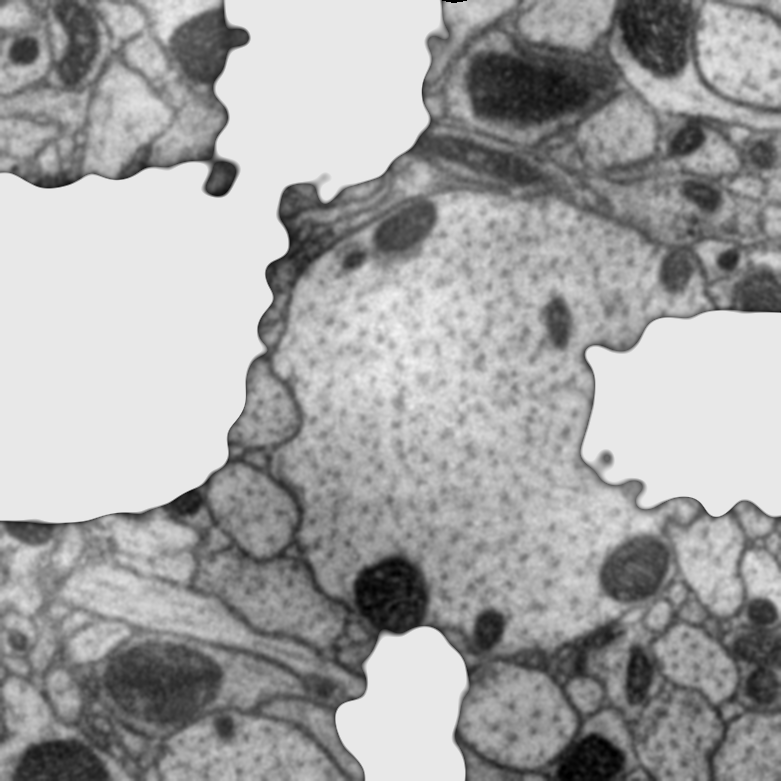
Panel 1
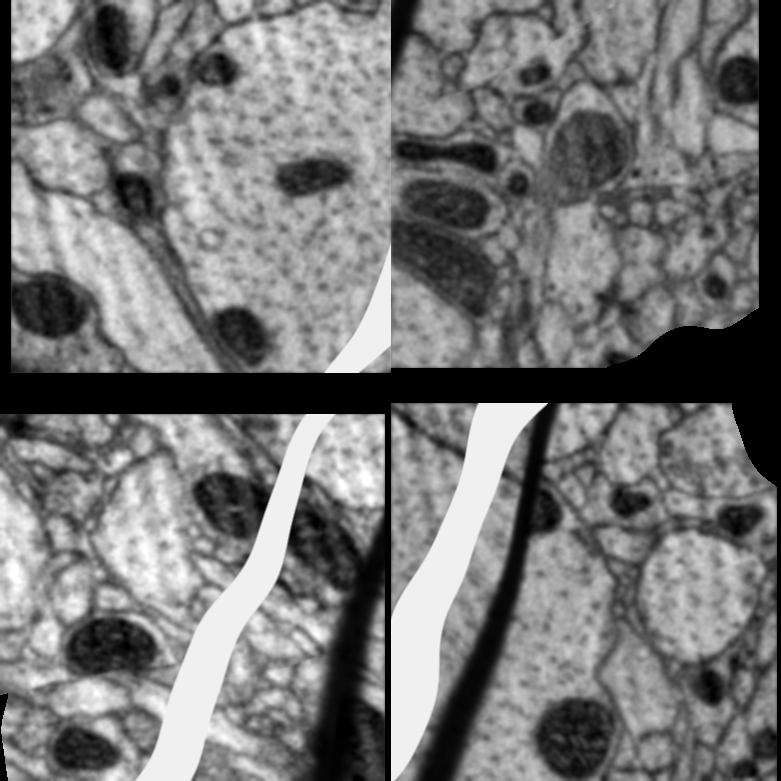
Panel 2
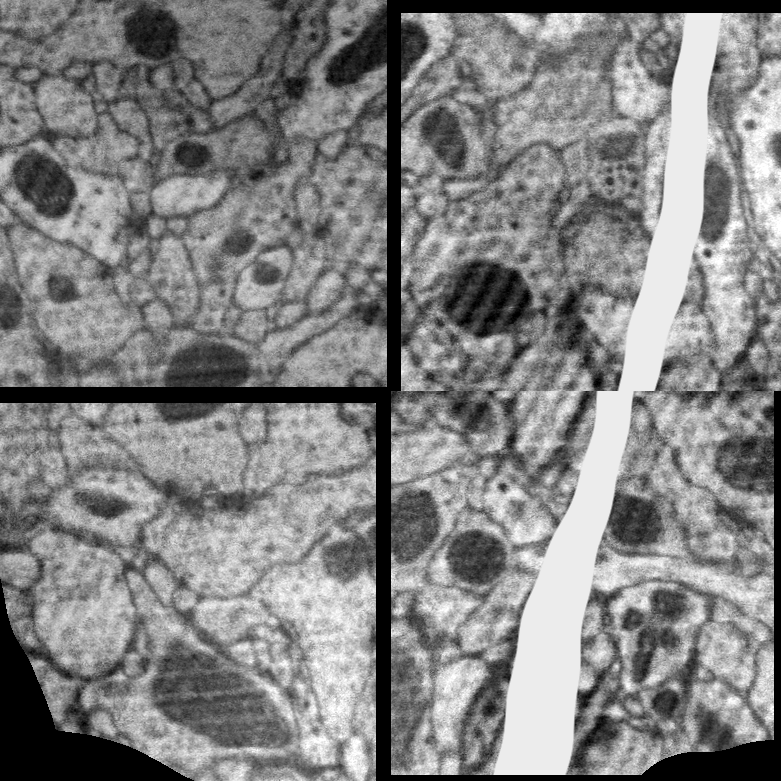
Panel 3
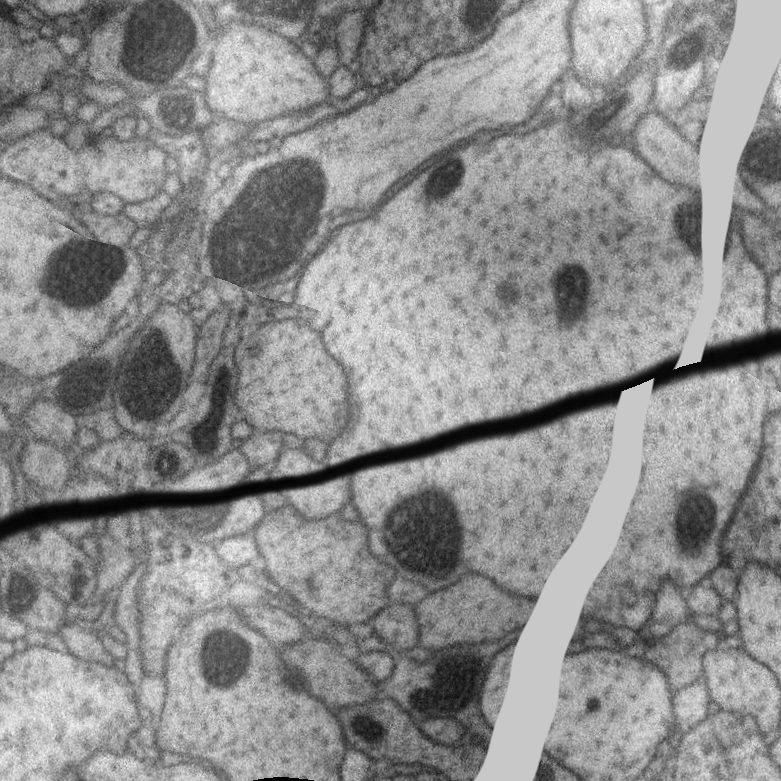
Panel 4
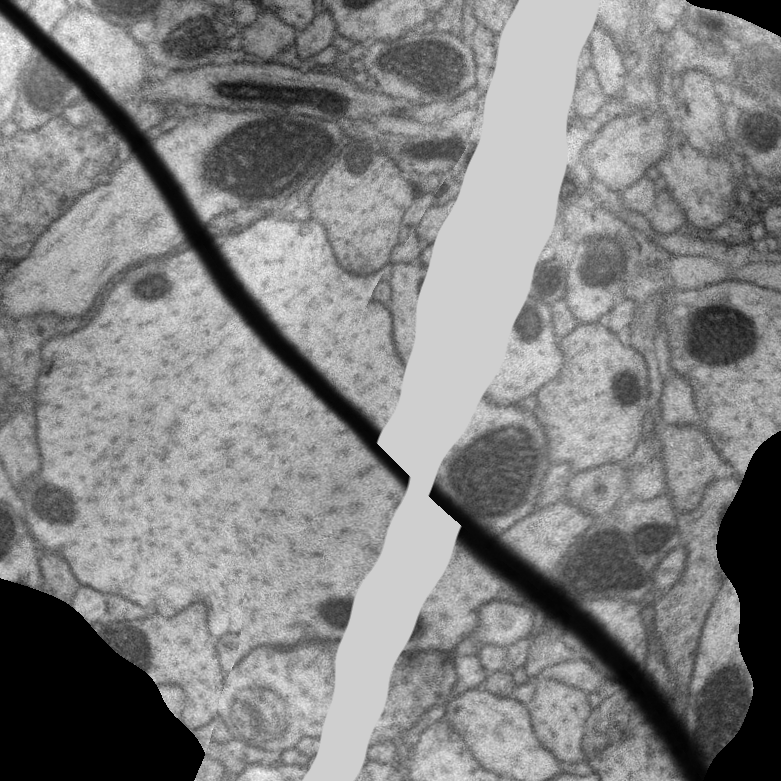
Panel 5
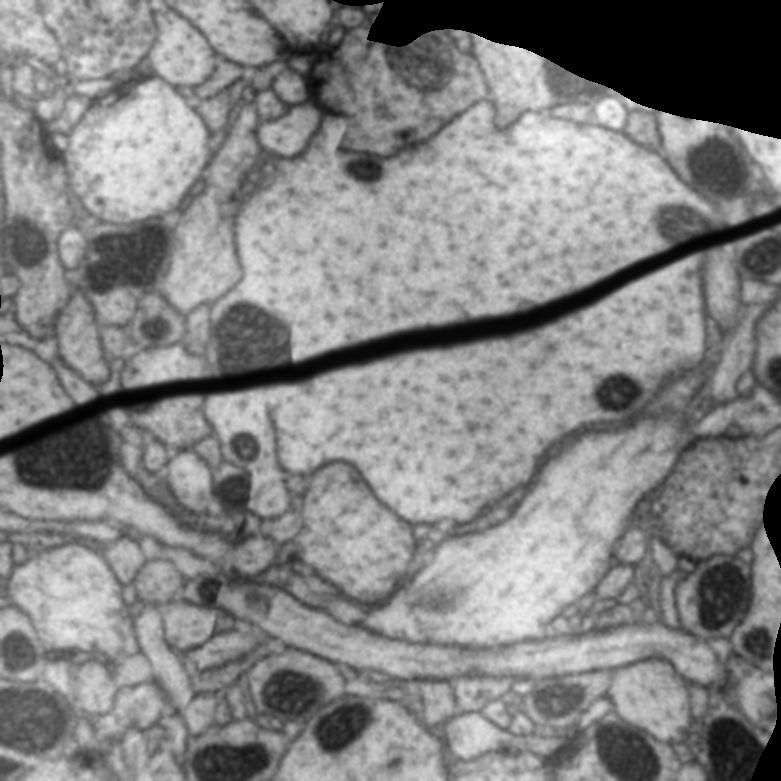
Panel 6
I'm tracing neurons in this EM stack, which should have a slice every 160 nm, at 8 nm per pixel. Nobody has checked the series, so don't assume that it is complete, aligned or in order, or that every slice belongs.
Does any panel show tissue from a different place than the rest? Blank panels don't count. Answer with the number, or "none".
3

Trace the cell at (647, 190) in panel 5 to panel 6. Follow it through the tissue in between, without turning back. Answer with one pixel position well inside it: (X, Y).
(154, 582)

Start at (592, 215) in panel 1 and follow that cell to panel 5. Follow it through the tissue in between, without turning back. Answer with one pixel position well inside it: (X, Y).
(279, 407)

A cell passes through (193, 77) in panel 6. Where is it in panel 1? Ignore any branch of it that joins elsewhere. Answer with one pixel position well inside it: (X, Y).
(689, 655)

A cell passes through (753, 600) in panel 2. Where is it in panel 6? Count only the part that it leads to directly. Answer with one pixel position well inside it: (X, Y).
(136, 153)

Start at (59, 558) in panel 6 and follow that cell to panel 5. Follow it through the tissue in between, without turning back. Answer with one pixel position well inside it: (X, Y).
(705, 189)

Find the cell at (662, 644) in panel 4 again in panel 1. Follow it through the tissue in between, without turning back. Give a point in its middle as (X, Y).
(626, 666)

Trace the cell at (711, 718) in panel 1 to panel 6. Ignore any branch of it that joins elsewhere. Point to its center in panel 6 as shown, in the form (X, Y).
(102, 21)

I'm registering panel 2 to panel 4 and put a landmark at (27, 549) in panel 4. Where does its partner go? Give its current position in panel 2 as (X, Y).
(669, 282)

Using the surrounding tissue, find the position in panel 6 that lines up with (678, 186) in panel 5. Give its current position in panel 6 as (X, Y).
(98, 603)

